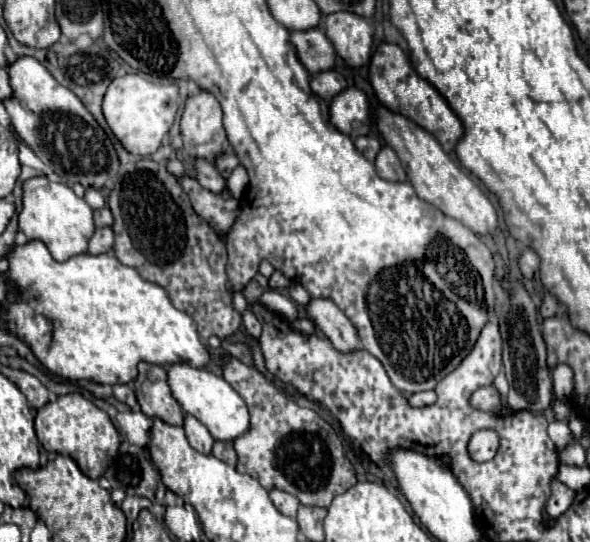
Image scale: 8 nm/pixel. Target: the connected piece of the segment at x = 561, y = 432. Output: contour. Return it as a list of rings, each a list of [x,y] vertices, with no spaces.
[[[556,420],[556,422],[552,422],[548,426],[548,434],[550,434],[552,442],[558,446],[558,450],[562,450],[572,440],[572,432],[570,432],[568,424],[566,422],[560,422],[560,420]]]

